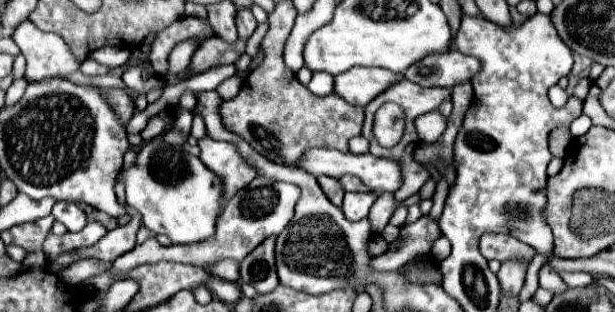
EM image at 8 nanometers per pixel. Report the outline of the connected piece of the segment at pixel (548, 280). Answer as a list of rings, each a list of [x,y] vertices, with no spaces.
[[[549,259],[543,264],[539,271],[539,285],[542,286],[542,288],[552,290],[554,294],[560,294],[562,290],[566,290],[566,284],[560,280],[558,273],[551,269]]]

